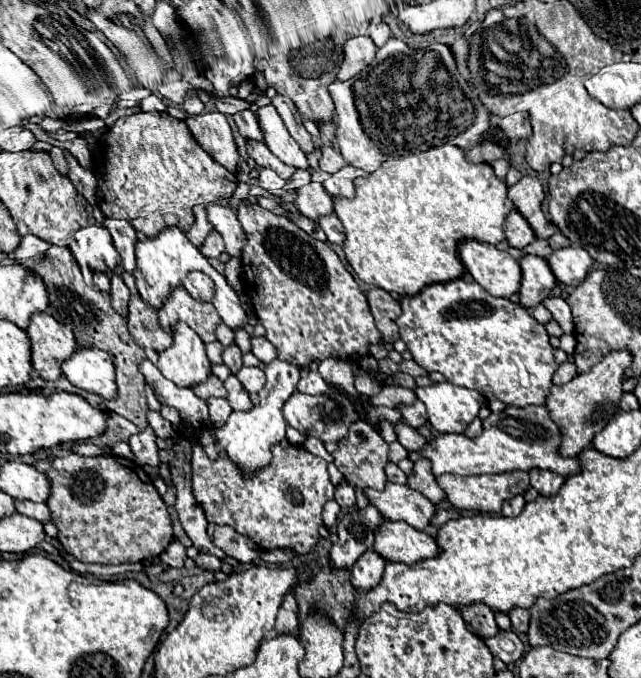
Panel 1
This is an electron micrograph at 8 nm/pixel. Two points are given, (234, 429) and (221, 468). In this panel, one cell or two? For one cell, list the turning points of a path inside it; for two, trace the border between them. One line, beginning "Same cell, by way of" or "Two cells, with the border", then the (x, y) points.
Two cells, with the border (201, 443), (210, 459), (216, 460), (218, 455), (224, 450), (228, 457), (248, 475)

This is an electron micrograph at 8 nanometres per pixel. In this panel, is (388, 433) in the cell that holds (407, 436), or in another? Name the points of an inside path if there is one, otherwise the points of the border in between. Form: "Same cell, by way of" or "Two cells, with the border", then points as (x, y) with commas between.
Two cells, with the border (395, 426), (396, 431), (398, 432), (398, 440)

